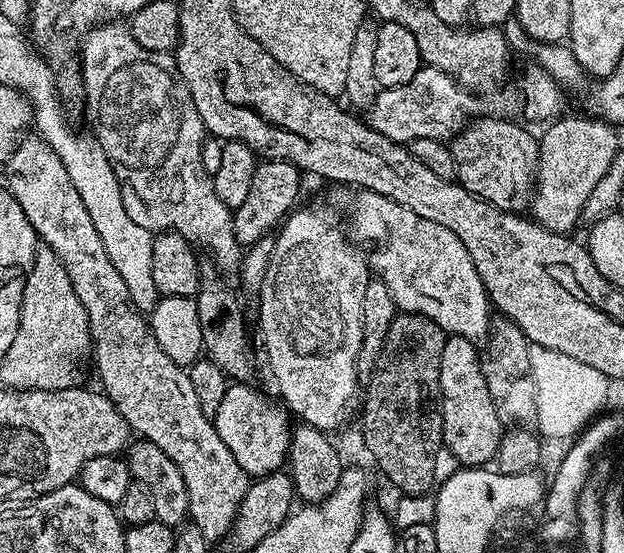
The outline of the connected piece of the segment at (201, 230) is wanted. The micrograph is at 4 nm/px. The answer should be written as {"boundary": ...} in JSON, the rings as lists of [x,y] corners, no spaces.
{"boundary":[[[110,19],[105,23],[95,25],[93,29],[85,34],[84,40],[86,42],[82,45],[82,61],[80,60],[84,110],[86,109],[86,117],[90,120],[91,127],[94,128],[92,136],[104,151],[106,158],[110,160],[110,166],[113,167],[116,179],[120,183],[120,195],[124,203],[124,211],[128,211],[132,223],[140,223],[140,227],[150,230],[151,234],[157,235],[167,231],[178,233],[189,245],[193,245],[195,250],[202,252],[203,249],[214,260],[215,266],[213,265],[213,268],[219,274],[237,274],[244,256],[244,246],[238,242],[234,234],[234,215],[232,210],[224,203],[220,203],[220,199],[214,190],[214,182],[204,171],[202,144],[206,142],[208,130],[206,130],[205,123],[202,122],[204,120],[203,114],[196,111],[196,103],[192,99],[188,87],[183,83],[182,76],[178,74],[177,61],[174,60],[170,53],[153,53],[144,47],[140,47],[140,43],[136,43],[136,39],[132,39],[129,24],[123,23],[118,19]]]}

